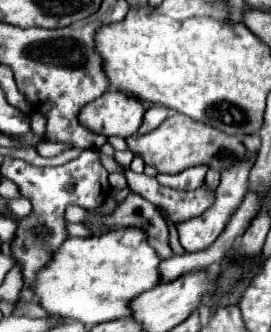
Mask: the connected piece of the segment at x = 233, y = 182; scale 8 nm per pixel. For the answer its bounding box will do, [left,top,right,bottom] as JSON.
[177,159,251,251]

